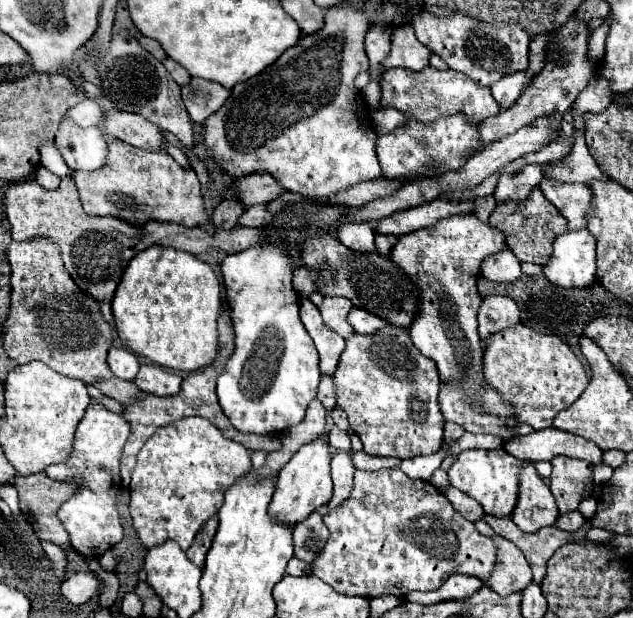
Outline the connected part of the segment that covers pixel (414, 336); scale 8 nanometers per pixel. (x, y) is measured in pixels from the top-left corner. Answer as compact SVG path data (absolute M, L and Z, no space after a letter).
M467 213L439 219L431 227L399 237L391 251L391 259L421 291L421 311L417 321L413 321L409 335L417 349L435 361L441 383L465 391L473 407L497 415L507 429L515 431L519 425L517 409L485 381L481 361L483 343L477 333L477 311L481 307L481 295L477 293L479 267L487 255L501 249L505 249L505 235L483 223L475 213Z

